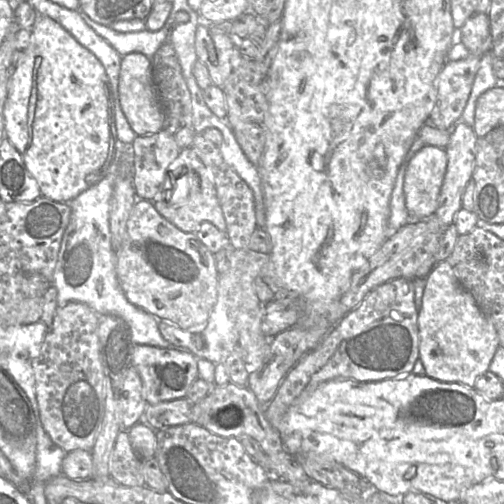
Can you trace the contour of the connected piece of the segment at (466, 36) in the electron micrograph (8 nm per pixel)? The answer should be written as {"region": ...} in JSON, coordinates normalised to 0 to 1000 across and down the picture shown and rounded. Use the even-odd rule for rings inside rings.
{"region":[[[942,26],[915,54],[915,85],[940,109],[960,109],[976,97],[978,79],[966,26]]]}

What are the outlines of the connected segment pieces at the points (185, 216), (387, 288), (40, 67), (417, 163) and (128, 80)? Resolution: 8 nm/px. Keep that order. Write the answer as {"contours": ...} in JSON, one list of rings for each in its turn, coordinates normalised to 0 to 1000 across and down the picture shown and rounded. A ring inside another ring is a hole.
{"contours":[[[[381,292],[367,294],[357,298],[353,312],[333,329],[329,341],[329,353],[339,361],[341,373],[339,379],[329,379],[327,397],[317,387],[310,387],[310,391],[300,399],[308,415],[315,421],[319,429],[323,429],[329,437],[349,448],[355,456],[367,462],[389,462],[397,452],[399,442],[403,440],[417,440],[427,446],[437,458],[448,460],[450,448],[442,429],[440,413],[431,393],[431,381],[423,357],[419,353],[419,345],[409,329],[401,323],[401,319],[391,310],[389,302]],[[347,337],[363,337],[369,343],[359,343],[345,351],[337,351],[331,347],[333,341],[341,341]],[[371,347],[373,353],[373,371],[375,381],[367,377],[357,377],[351,373],[351,361],[359,349]]],[[[788,552],[774,556],[758,565],[748,567],[736,575],[724,591],[714,599],[714,603],[688,621],[657,655],[643,667],[635,681],[615,698],[607,700],[585,726],[567,742],[560,754],[544,790],[532,800],[524,812],[524,821],[538,845],[550,853],[552,843],[573,812],[573,808],[591,792],[603,790],[609,782],[615,782],[627,768],[645,758],[663,752],[698,752],[712,758],[742,758],[762,752],[774,752],[782,748],[792,748],[810,740],[815,740],[825,716],[831,710],[831,645],[829,645],[829,615],[823,605],[823,571],[821,554],[808,552]]],[[[95,32],[73,36],[62,58],[56,107],[20,141],[6,228],[10,272],[40,304],[54,337],[75,365],[81,389],[109,401],[139,403],[194,363],[212,345],[228,312],[236,278],[226,192],[210,141],[183,103]]],[[[843,288],[817,312],[802,351],[804,405],[815,431],[863,425],[887,323],[883,294],[855,288]]],[[[264,103],[242,113],[236,198],[256,248],[272,270],[308,266],[323,256],[329,222],[315,200],[306,167],[302,121],[286,107]]]]}

